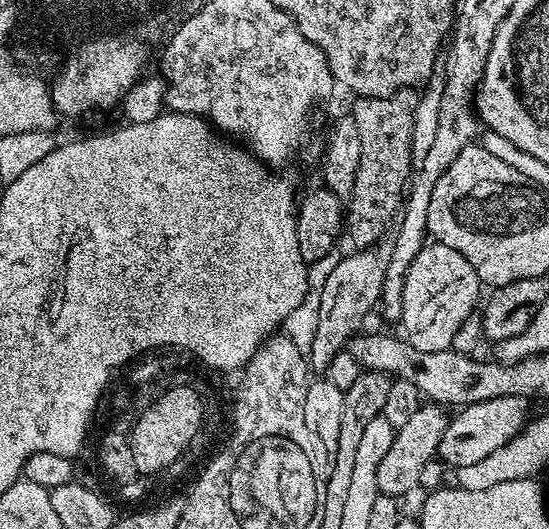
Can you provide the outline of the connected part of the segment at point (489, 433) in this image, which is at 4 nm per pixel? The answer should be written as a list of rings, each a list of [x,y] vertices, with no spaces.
[[[507,397],[483,400],[481,403],[473,403],[470,406],[458,409],[457,414],[445,423],[445,431],[439,440],[437,458],[446,467],[460,468],[479,464],[479,460],[487,460],[495,448],[503,448],[505,442],[509,442],[522,430],[530,417],[530,403],[521,397]]]

